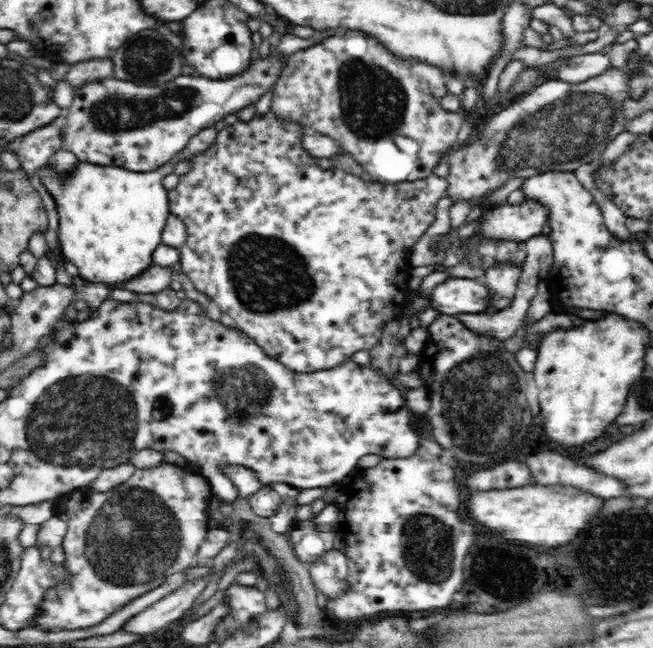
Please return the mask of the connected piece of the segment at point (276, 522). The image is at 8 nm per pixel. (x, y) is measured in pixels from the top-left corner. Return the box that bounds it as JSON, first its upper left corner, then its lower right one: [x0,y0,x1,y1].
[267,484,301,536]

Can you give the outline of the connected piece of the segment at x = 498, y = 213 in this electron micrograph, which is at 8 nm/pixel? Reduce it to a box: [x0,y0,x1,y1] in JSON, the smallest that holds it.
[476,197,548,244]

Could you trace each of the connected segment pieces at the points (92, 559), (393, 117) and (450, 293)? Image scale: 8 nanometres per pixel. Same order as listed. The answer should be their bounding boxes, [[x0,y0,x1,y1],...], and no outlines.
[[36,462,213,631],[271,29,465,185],[428,277,489,315]]

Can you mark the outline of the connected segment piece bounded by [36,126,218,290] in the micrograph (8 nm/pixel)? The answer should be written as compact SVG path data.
M214 126L204 128L170 162L154 172L134 172L90 161L80 161L68 176L55 176L45 167L38 169L37 175L57 200L57 232L64 261L72 262L85 281L104 284L109 290L123 290L124 284L146 272L154 265L154 252L162 244L162 232L171 213L162 178L174 174L178 162L207 151L216 142L217 135Z

